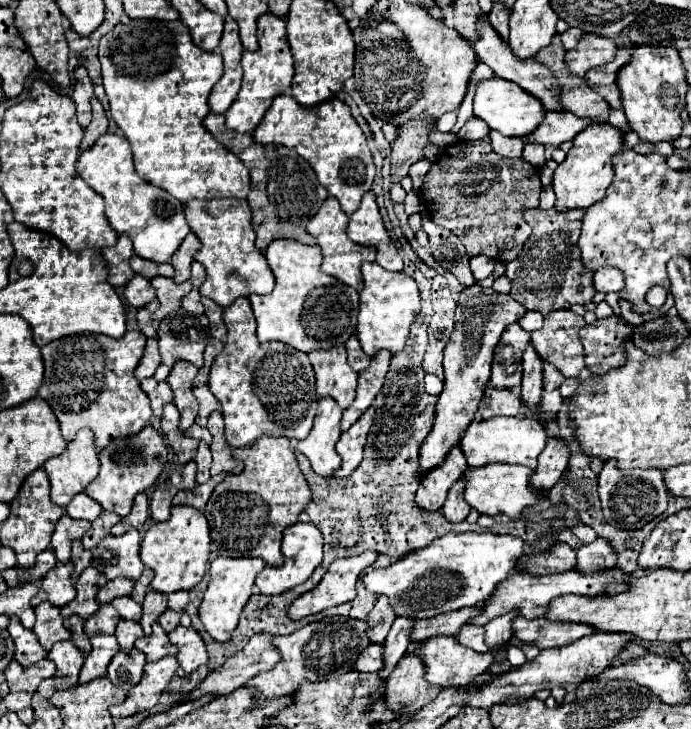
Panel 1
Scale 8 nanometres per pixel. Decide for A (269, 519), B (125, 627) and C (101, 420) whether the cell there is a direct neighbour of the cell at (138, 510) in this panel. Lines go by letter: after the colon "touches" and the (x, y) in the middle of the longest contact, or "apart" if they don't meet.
A: apart
B: apart
C: apart

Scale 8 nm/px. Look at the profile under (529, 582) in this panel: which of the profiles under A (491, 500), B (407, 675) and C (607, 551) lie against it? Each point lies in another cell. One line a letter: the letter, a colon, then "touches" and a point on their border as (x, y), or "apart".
A: apart
B: apart
C: touches (594, 570)

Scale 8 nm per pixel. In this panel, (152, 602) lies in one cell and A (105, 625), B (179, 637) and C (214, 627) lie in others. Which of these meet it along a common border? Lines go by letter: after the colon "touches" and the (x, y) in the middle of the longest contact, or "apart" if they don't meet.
A: apart
B: apart
C: apart

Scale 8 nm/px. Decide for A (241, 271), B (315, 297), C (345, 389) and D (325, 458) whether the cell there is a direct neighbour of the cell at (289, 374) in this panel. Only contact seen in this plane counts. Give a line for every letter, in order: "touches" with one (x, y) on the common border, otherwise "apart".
A: touches (236, 299)
B: touches (269, 340)
C: touches (314, 375)
D: touches (312, 421)

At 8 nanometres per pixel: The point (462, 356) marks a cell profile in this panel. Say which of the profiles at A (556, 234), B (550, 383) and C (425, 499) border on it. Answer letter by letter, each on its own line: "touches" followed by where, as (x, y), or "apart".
A: touches (517, 301)
B: apart
C: touches (442, 461)

